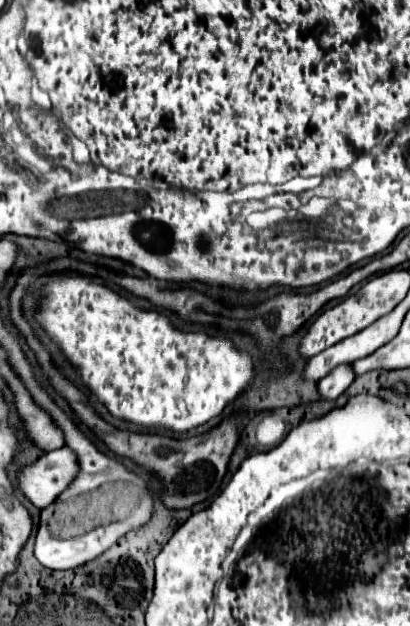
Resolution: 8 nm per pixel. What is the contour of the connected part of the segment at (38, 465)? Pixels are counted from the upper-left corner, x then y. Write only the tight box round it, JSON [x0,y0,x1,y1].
[17,447,77,509]

